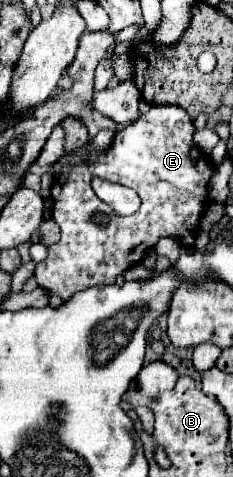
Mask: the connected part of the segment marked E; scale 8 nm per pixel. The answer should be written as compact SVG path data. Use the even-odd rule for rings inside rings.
M152 105L150 111L140 115L134 123L122 127L112 145L104 151L88 151L84 163L78 163L70 173L54 175L52 183L52 219L60 225L62 237L58 243L48 247L48 257L36 265L34 277L42 289L48 293L56 293L62 297L62 301L68 301L74 293L84 291L88 287L96 285L112 285L118 275L122 275L128 267L140 263L144 255L160 241L160 237L172 237L182 241L186 235L194 235L198 229L198 221L204 213L204 207L208 203L208 183L214 173L212 163L208 163L208 157L198 151L194 145L194 123L192 119L180 111L180 107L172 105ZM94 177L130 187L138 193L142 205L136 213L122 217L114 213L110 205L100 201L96 193L92 191L90 181ZM96 211L102 211L110 217L110 223L106 227L100 227L92 221L92 215Z

